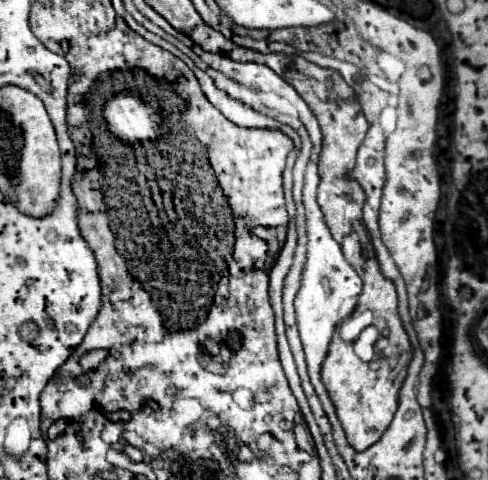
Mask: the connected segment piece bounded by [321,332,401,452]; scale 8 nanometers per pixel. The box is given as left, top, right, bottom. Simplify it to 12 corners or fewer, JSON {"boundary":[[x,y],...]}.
{"boundary":[[337,332],[321,380],[347,442],[367,450],[401,386],[357,360]]}

